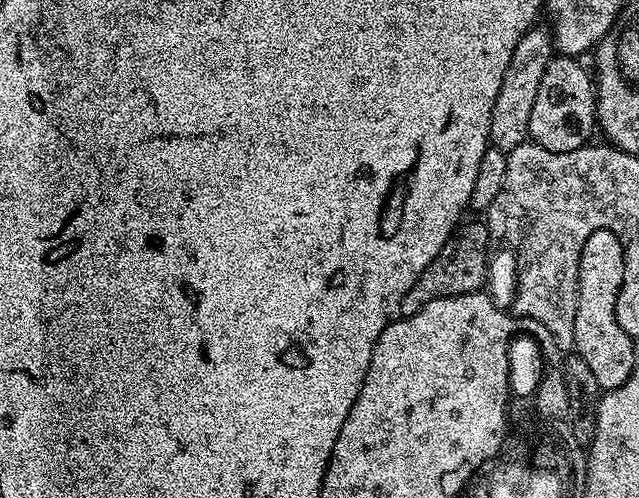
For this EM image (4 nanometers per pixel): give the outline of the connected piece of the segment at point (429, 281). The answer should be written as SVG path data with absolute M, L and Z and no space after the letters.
M484 221L468 222L461 222L446 245L442 245L438 257L434 257L434 261L430 261L430 265L422 269L418 281L410 285L410 293L406 293L406 297L400 302L401 316L418 313L418 309L422 309L422 305L430 305L430 301L474 293L485 286L483 283L488 279L488 243L490 244L488 225Z

